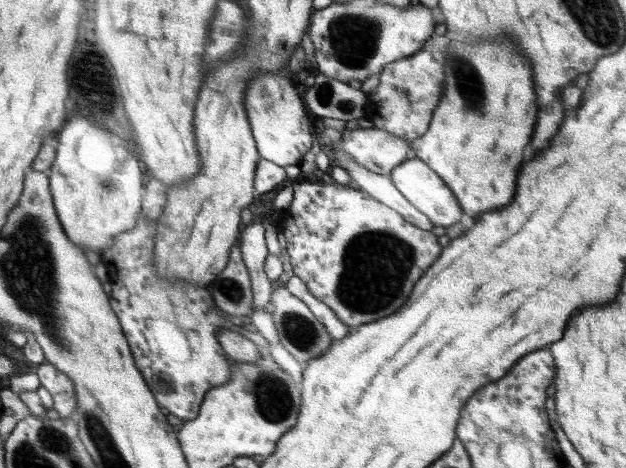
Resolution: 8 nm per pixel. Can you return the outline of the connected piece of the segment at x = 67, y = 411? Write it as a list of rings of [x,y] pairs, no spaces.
[[[41,364],[36,374],[41,386],[50,392],[53,400],[53,408],[62,419],[74,417],[77,409],[77,394],[75,384],[61,371],[50,364]]]

